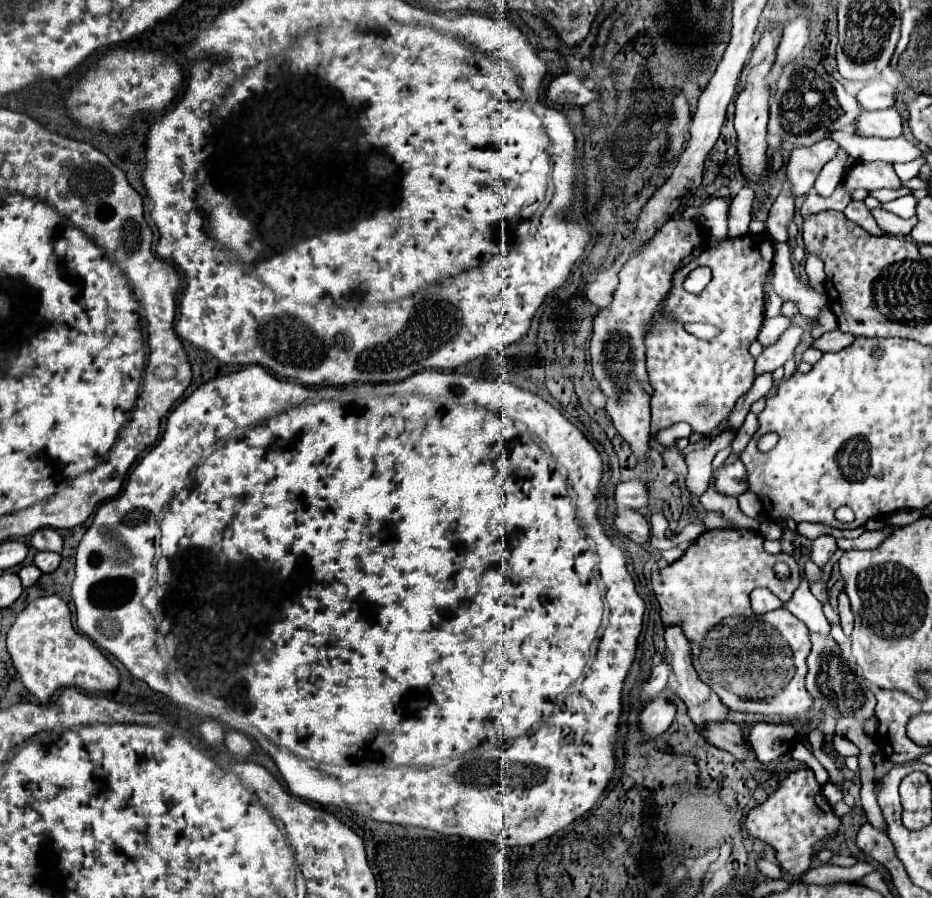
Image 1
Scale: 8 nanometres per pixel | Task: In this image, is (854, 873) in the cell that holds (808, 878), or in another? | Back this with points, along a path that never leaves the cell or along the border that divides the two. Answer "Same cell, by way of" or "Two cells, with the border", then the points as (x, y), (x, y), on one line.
Same cell, by way of (831, 874)

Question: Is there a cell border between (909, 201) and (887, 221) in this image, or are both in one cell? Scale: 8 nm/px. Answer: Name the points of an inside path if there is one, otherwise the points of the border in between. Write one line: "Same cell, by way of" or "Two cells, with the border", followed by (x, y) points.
Two cells, with the border (881, 208), (882, 210), (893, 212), (893, 214), (898, 214), (898, 216), (901, 216), (905, 219), (911, 218), (912, 216), (916, 215)

